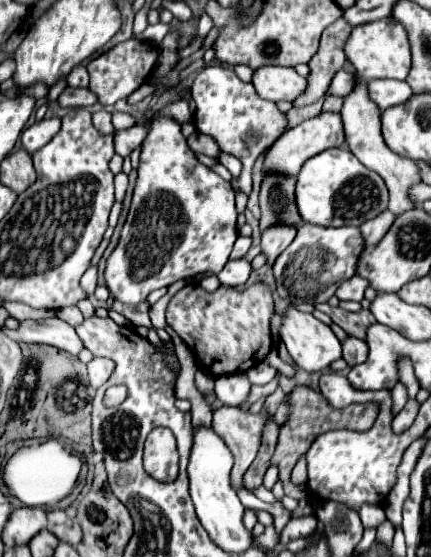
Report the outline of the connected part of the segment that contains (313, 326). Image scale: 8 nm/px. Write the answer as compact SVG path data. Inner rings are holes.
M290 307L286 311L284 325L280 327L280 337L282 337L290 357L294 359L294 363L308 373L324 371L330 367L330 363L334 363L336 359L342 357L342 345L338 341L338 337L332 333L332 329L328 325L318 321L312 313L300 313Z

